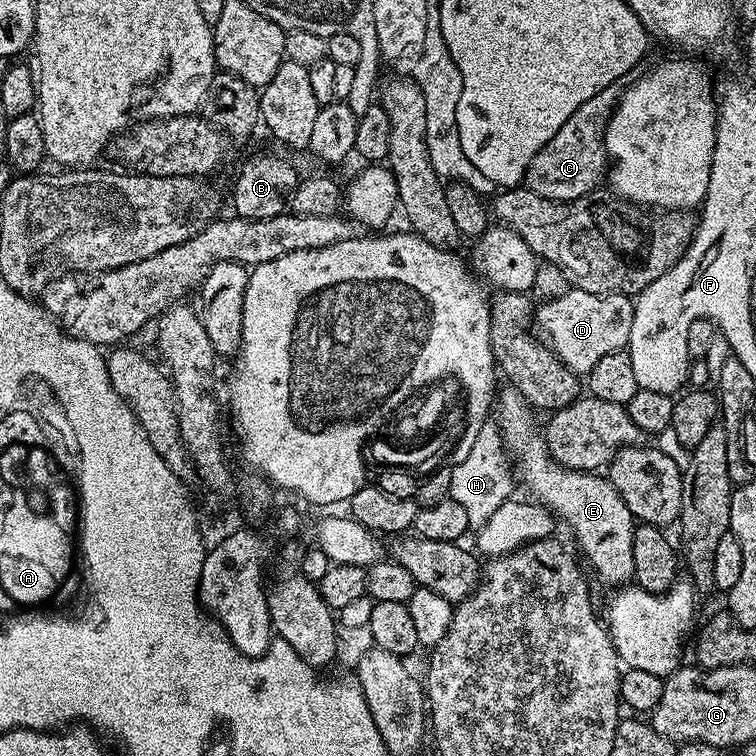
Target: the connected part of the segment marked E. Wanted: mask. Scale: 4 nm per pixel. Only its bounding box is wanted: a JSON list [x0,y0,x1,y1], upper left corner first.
[498,390,637,586]

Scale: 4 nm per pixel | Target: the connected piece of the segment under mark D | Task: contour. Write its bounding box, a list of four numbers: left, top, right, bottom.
[534,287,634,374]

